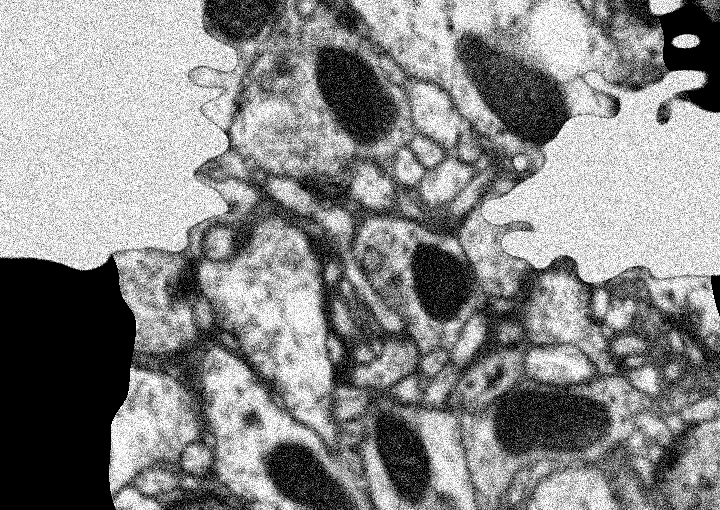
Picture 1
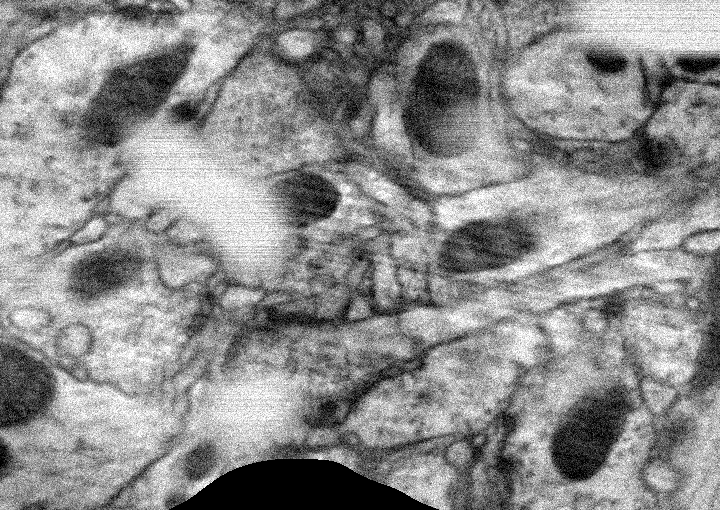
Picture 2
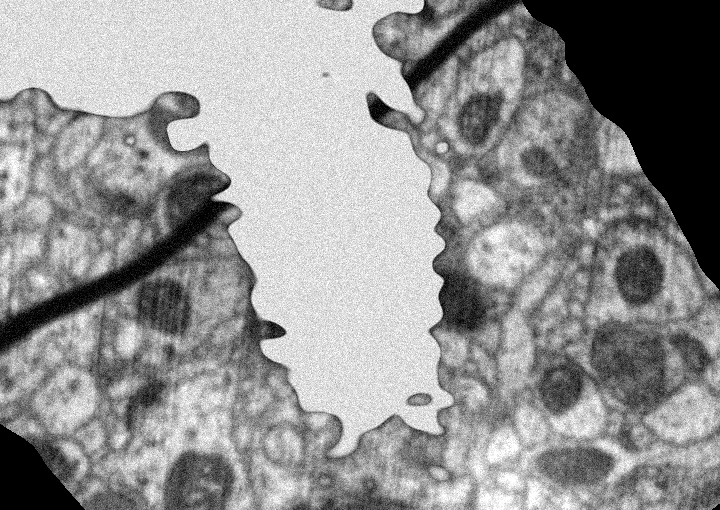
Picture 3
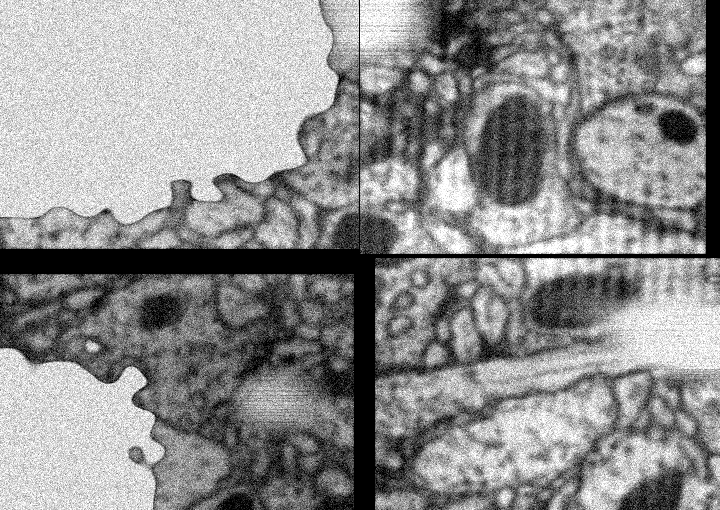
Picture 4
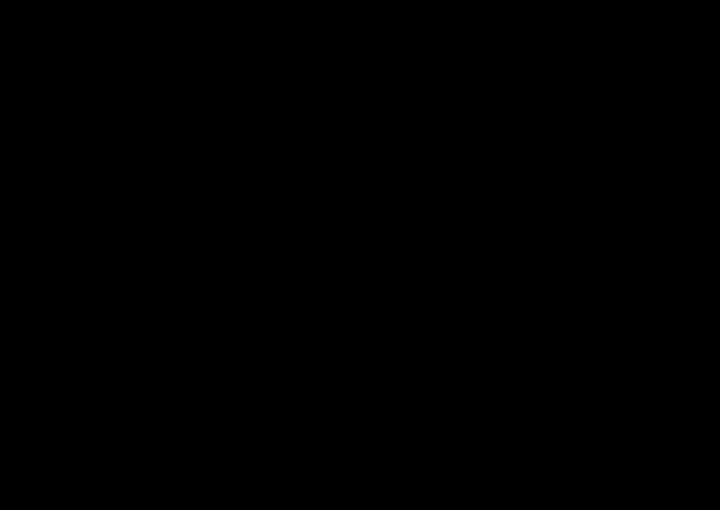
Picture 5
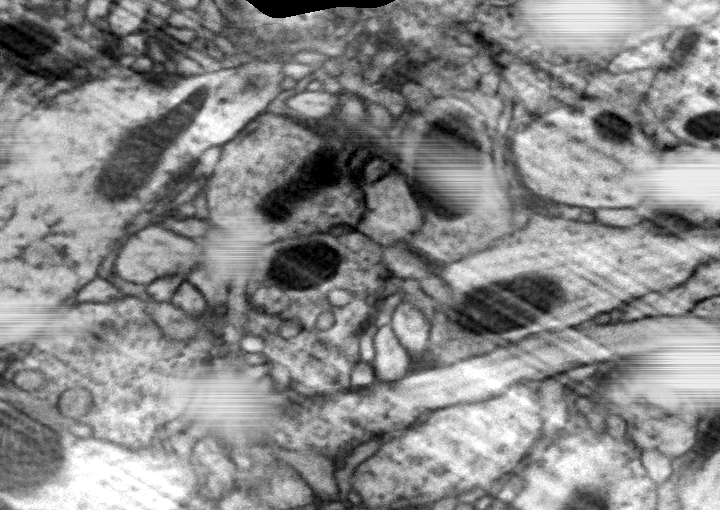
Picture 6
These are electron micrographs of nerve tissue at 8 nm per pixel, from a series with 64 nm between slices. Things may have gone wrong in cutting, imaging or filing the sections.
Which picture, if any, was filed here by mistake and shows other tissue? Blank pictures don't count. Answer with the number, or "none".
3

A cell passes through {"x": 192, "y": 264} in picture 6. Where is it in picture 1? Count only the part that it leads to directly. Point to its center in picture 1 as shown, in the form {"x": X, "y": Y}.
{"x": 433, "y": 113}

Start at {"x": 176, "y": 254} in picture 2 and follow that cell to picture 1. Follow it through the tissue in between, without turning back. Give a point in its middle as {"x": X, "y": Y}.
{"x": 374, "y": 191}

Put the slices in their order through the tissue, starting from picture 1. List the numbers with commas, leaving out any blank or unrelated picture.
1, 2, 4, 6

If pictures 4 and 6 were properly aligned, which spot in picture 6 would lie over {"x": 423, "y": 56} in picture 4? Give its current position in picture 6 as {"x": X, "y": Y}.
{"x": 351, "y": 78}

